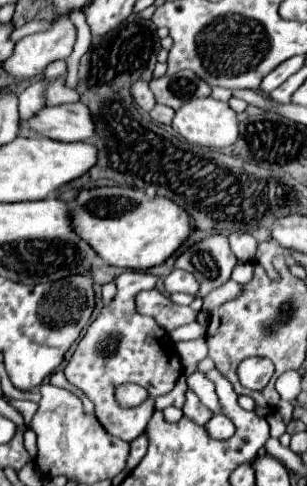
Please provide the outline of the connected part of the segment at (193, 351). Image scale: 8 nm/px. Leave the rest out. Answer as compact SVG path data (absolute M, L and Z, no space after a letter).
M198 337L192 341L178 341L174 343L182 365L186 365L186 375L194 373L198 369L198 361L202 361L208 355L208 347L206 347L206 339Z

